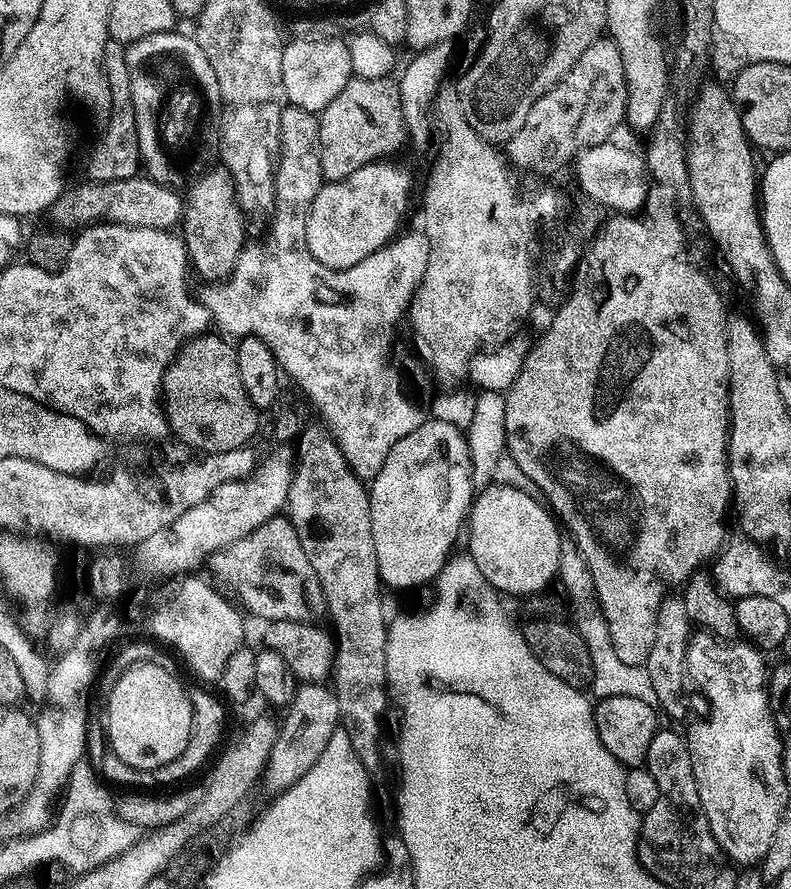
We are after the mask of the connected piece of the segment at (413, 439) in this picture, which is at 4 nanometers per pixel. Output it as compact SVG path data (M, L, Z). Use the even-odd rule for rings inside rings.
M425 419L412 432L406 432L386 454L382 470L370 481L370 526L374 538L380 577L392 586L416 586L435 581L456 547L458 528L465 524L474 499L468 437L450 422Z

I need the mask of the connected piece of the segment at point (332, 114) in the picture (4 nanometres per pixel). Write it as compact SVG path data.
M353 78L348 85L319 113L320 125L320 165L325 181L345 180L354 170L362 170L362 166L377 163L387 152L392 152L402 140L402 121L400 119L400 102L395 87L387 84L387 79L364 80Z

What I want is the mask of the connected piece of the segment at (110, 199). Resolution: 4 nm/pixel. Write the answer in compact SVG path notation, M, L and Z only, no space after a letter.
M144 174L131 176L118 182L87 182L65 191L51 205L52 216L57 225L65 230L83 229L85 226L108 221L129 224L135 228L162 228L172 230L183 221L184 201L175 187L160 185Z

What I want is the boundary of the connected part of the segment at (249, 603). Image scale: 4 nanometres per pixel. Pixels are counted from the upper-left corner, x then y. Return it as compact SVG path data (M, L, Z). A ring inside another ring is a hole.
M277 514L262 526L258 526L250 535L238 538L234 543L220 549L219 552L212 553L210 557L213 574L225 584L223 587L231 593L235 603L245 613L253 612L260 622L303 620L309 615L307 612L310 552L309 549L304 549L304 544L300 541L300 532L301 529L293 524L287 515Z

